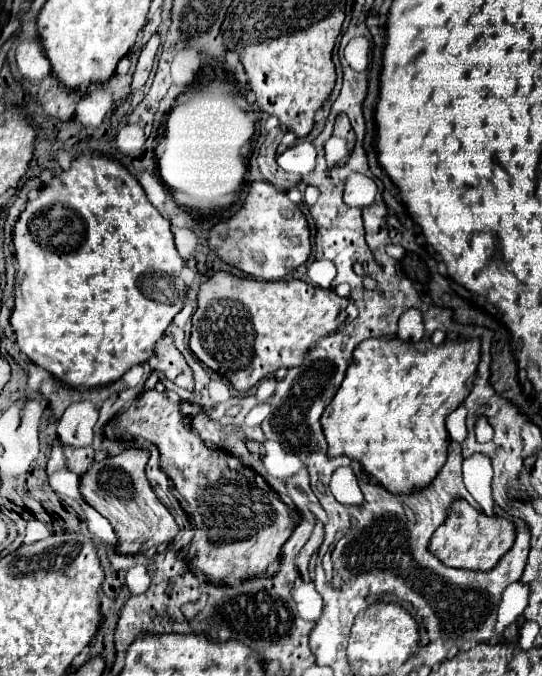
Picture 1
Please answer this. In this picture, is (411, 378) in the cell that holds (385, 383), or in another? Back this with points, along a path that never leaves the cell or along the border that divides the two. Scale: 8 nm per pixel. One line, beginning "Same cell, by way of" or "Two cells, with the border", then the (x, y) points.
Same cell, by way of (396, 388), (407, 380)

